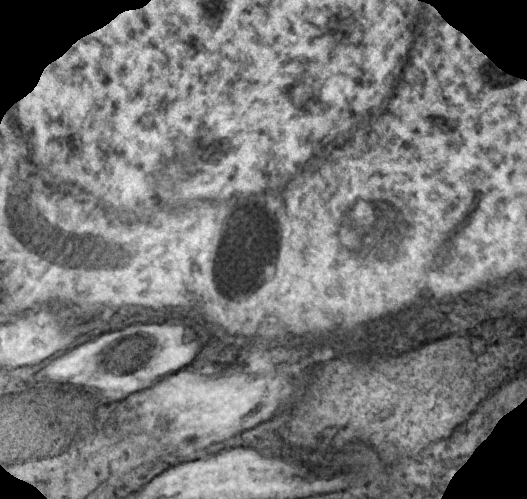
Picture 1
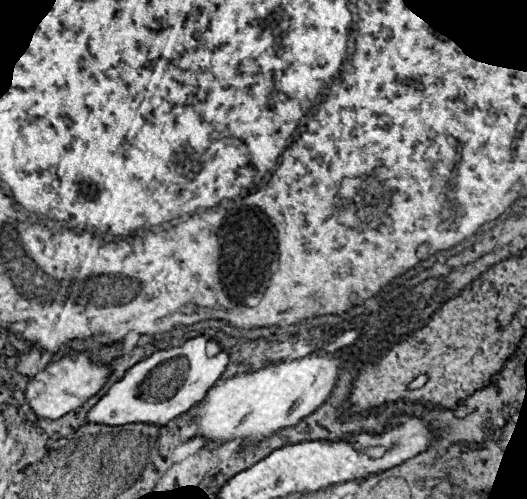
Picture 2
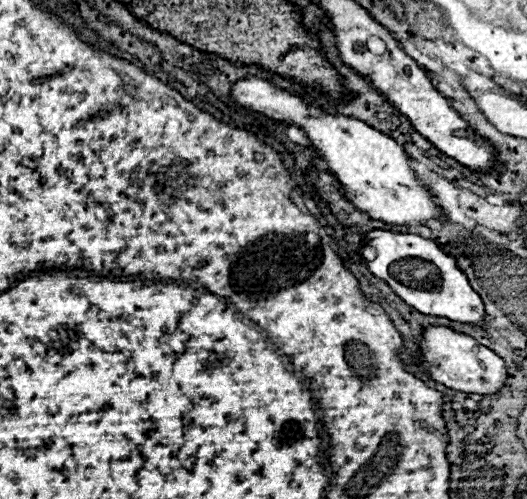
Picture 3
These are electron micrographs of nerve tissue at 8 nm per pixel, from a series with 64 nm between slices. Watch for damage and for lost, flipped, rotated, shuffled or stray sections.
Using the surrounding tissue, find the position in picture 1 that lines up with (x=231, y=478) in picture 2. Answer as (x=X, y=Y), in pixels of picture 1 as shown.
(x=177, y=463)

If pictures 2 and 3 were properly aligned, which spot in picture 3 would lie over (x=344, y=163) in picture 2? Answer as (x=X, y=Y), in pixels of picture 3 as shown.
(x=150, y=216)

